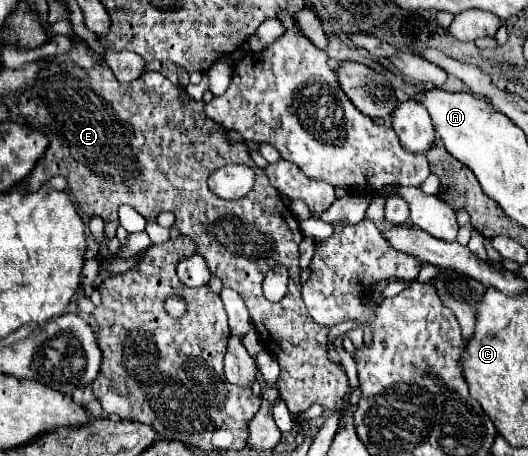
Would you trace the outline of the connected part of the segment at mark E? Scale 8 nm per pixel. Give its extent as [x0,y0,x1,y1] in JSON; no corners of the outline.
[18,42,350,414]

